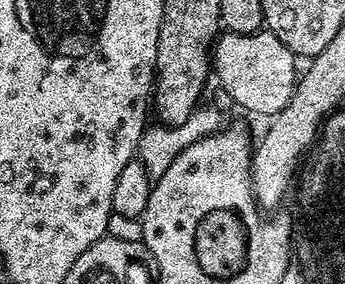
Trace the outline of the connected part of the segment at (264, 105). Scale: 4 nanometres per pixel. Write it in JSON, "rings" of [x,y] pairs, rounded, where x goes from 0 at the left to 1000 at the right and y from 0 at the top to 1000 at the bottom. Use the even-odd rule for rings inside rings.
{"rings":[[[754,102],[728,123],[638,120],[617,169],[617,264],[635,275],[646,320],[693,377],[739,405],[806,405],[855,324],[861,197],[780,106]]]}

